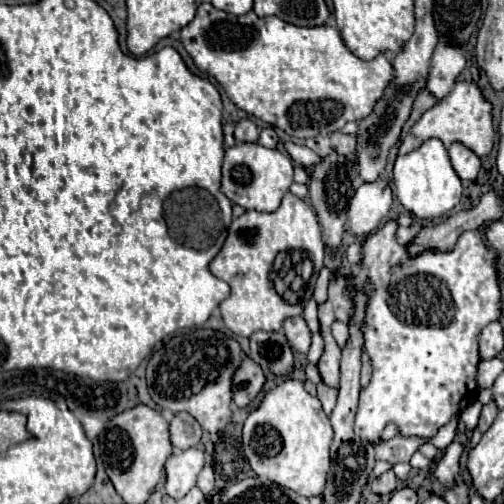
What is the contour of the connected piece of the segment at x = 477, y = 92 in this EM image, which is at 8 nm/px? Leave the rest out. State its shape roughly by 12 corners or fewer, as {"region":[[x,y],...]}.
{"region":[[474,82],[422,114],[398,154],[428,138],[462,142],[480,158],[496,142],[492,104]]}

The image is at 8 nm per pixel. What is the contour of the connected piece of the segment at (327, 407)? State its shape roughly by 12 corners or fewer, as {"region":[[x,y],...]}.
{"region":[[318,384],[318,400],[326,414],[336,404],[336,390]]}

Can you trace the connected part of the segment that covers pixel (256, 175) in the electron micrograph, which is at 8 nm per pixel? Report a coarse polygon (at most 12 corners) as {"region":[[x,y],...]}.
{"region":[[262,144],[226,148],[222,194],[272,212],[292,158]]}

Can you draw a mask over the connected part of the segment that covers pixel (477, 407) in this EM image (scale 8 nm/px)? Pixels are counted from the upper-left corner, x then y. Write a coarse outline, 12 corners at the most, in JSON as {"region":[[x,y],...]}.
{"region":[[476,400],[460,412],[466,430],[474,430],[482,410]]}

